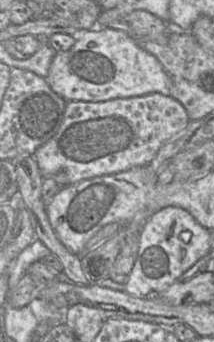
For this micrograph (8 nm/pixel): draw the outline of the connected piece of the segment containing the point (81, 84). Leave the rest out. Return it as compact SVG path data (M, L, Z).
M108 27L79 31L71 49L55 54L46 80L66 102L102 102L151 93L170 95L171 90L171 79L159 60L126 32Z

